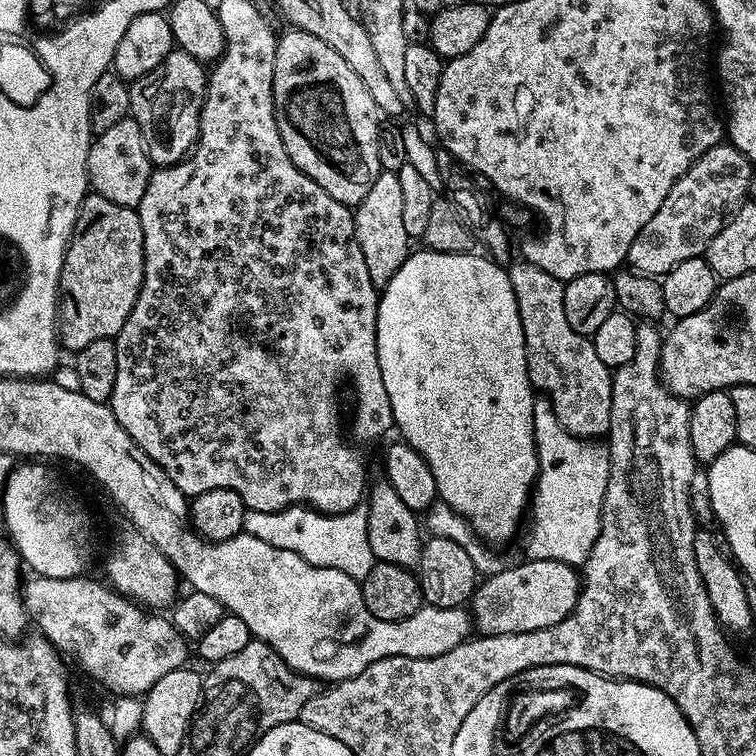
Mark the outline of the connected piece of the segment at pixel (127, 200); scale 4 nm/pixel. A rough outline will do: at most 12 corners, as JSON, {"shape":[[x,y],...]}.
{"shape":[[125,118],[93,139],[89,185],[135,208],[154,166]]}

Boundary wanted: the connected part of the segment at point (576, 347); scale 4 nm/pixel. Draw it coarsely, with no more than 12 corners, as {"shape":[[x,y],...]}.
{"shape":[[530,266],[528,377],[571,435],[607,433],[612,373]]}

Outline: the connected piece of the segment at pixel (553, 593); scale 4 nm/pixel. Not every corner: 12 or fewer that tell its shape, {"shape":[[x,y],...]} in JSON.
{"shape":[[527,559],[477,583],[481,636],[557,625],[577,604],[573,565]]}

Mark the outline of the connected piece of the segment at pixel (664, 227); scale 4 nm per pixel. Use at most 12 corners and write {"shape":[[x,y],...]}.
{"shape":[[697,156],[634,238],[627,267],[663,278],[704,256],[744,157]]}

